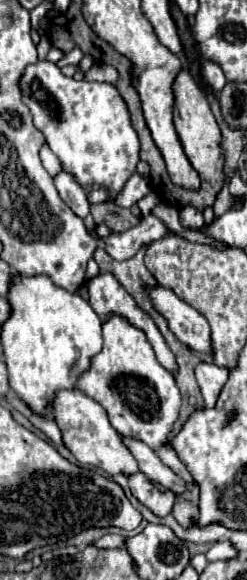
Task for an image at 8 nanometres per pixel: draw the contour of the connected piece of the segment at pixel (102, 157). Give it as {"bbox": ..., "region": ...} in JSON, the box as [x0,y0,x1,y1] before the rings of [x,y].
{"bbox":[20,61,140,203],"region":[[[38,61],[26,67],[20,79],[20,91],[34,115],[36,127],[44,131],[64,171],[68,171],[84,191],[90,191],[92,185],[104,187],[108,191],[108,203],[114,203],[126,181],[136,173],[140,161],[140,139],[118,89],[110,83],[76,81],[74,77],[62,75],[56,63]]]}

